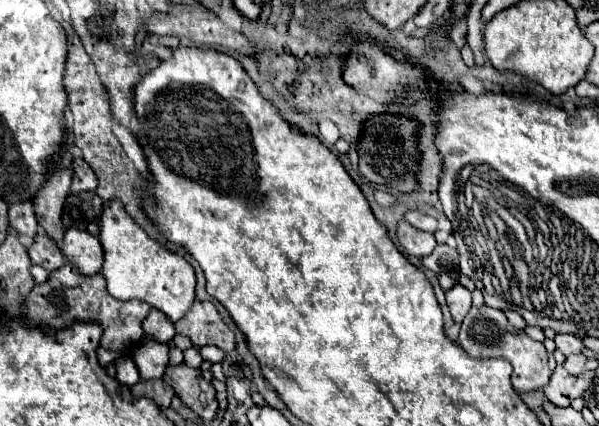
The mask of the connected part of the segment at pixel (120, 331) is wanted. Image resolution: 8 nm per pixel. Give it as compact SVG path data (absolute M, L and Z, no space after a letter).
M65 264L63 268L55 270L45 284L37 284L31 290L31 294L27 296L23 314L31 316L33 324L37 324L37 326L49 326L49 328L57 328L57 330L71 326L75 320L101 322L101 326L103 326L103 336L101 336L103 348L127 354L143 338L141 324L143 324L145 316L149 314L149 304L139 302L139 300L121 302L107 292L103 274L85 276L77 270L77 266Z

